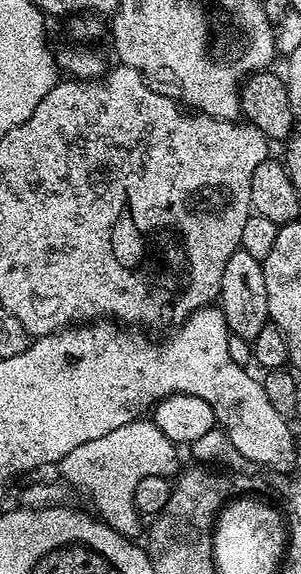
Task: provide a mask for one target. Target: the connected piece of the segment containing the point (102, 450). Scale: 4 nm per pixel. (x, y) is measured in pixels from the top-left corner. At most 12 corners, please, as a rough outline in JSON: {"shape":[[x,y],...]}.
{"shape":[[140,419],[73,447],[57,470],[125,537],[148,475],[181,469],[176,445]]}

